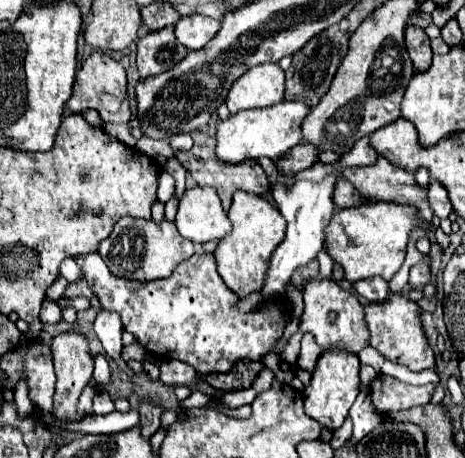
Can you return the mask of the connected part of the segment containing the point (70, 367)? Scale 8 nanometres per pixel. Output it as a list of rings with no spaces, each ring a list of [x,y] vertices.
[[[73,331],[59,333],[53,337],[51,355],[53,355],[55,373],[57,373],[57,385],[55,385],[55,397],[53,397],[53,401],[55,401],[53,417],[57,419],[55,429],[59,429],[65,421],[79,421],[77,401],[79,401],[83,387],[89,383],[89,379],[93,375],[93,355],[91,355],[91,349],[89,349],[85,335],[73,333]]]

